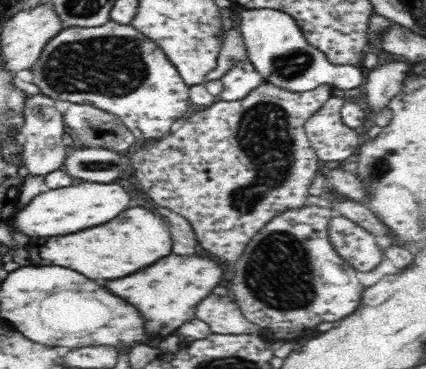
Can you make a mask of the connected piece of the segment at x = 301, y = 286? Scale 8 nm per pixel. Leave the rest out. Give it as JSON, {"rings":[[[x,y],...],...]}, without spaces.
{"rings":[[[324,203],[298,208],[286,208],[278,212],[270,222],[266,222],[261,230],[252,237],[234,264],[232,274],[231,298],[238,305],[242,314],[259,328],[270,332],[298,333],[318,326],[320,322],[340,321],[352,314],[360,306],[363,296],[362,285],[358,279],[358,270],[350,266],[329,239],[329,224],[332,209]]]}

